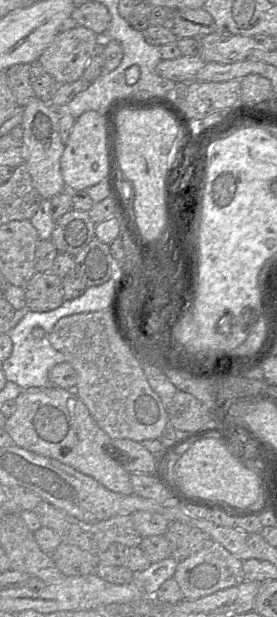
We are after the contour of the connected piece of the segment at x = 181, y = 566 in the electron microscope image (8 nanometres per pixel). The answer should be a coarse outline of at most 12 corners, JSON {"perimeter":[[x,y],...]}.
{"perimeter":[[221,543],[178,564],[184,599],[245,581],[243,561]]}

